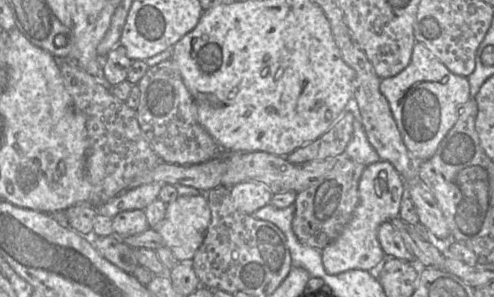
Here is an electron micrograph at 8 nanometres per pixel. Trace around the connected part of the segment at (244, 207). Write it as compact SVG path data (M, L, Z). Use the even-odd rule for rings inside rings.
M254 181L238 183L230 191L235 208L249 215L270 203L273 195L264 183Z

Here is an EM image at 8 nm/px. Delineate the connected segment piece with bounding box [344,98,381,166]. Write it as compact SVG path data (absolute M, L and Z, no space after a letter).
M355 98L350 99L349 107L352 107L355 119L353 122L353 134L351 140L344 151L345 156L365 166L379 162L381 158L368 142L365 130L360 120L360 113Z

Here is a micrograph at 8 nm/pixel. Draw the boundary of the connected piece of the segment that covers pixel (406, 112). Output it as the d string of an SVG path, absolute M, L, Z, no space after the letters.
M416 42L410 63L394 77L380 81L380 92L387 99L391 113L405 147L416 162L430 159L440 142L457 121L459 109L470 100L470 86L467 77L455 75L440 62L433 53L420 42Z

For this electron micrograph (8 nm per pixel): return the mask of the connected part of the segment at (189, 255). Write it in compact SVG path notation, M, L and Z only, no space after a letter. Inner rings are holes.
M206 193L178 196L167 204L164 219L155 229L178 262L191 264L211 220Z

